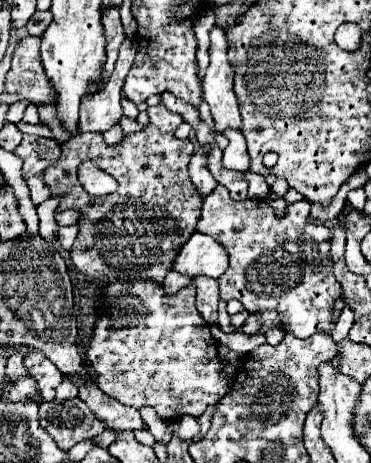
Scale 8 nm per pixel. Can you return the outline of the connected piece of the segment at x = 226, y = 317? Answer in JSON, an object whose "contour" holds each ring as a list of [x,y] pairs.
{"contour":[[[220,300],[218,304],[218,326],[224,330],[224,332],[232,332],[234,328],[230,326],[230,314],[226,312],[226,302]]]}

